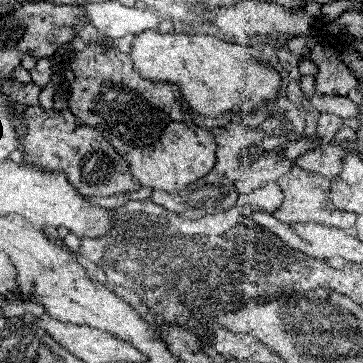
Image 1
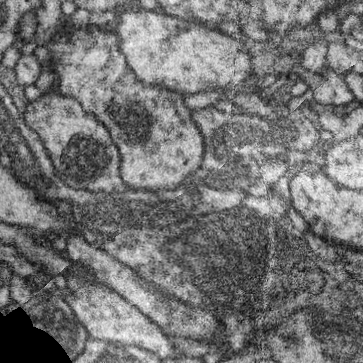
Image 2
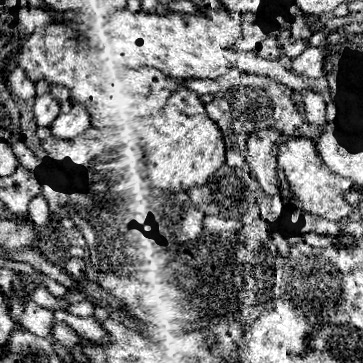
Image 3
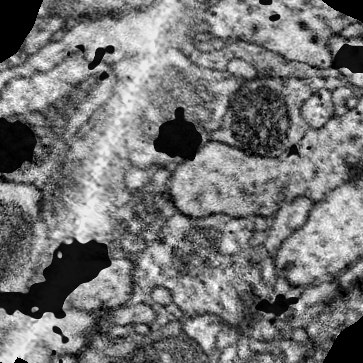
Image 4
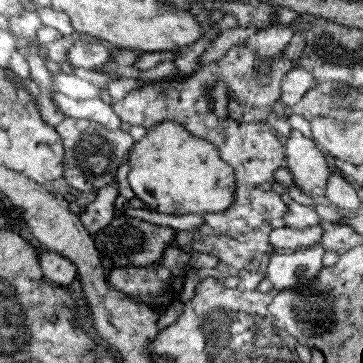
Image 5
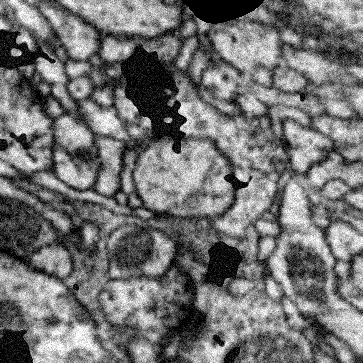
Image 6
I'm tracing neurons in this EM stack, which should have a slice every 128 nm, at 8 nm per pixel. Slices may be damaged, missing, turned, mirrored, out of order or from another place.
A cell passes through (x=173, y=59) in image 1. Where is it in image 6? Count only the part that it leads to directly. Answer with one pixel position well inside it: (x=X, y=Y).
(x=126, y=8)

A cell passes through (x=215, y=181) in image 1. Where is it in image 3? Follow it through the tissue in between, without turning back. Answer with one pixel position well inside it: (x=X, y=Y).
(x=229, y=194)

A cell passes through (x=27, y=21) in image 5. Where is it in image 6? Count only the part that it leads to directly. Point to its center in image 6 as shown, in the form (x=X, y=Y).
(x=53, y=71)

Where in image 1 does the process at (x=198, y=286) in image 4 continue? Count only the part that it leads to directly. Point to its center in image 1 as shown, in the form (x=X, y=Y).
(x=243, y=153)

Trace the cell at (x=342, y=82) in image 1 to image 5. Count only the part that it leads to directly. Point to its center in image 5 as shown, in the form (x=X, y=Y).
(x=295, y=84)

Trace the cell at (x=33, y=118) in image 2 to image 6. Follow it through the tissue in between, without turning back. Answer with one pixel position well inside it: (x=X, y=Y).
(x=76, y=159)

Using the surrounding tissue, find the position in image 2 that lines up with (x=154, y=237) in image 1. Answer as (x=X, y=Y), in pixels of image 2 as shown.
(x=172, y=210)

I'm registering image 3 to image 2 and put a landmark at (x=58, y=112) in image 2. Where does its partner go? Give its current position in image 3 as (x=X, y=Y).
(x=86, y=141)

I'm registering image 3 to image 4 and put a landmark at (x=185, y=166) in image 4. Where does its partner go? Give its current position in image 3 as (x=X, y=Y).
(x=183, y=191)

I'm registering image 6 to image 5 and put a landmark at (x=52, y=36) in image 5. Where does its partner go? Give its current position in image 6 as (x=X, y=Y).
(x=66, y=37)

